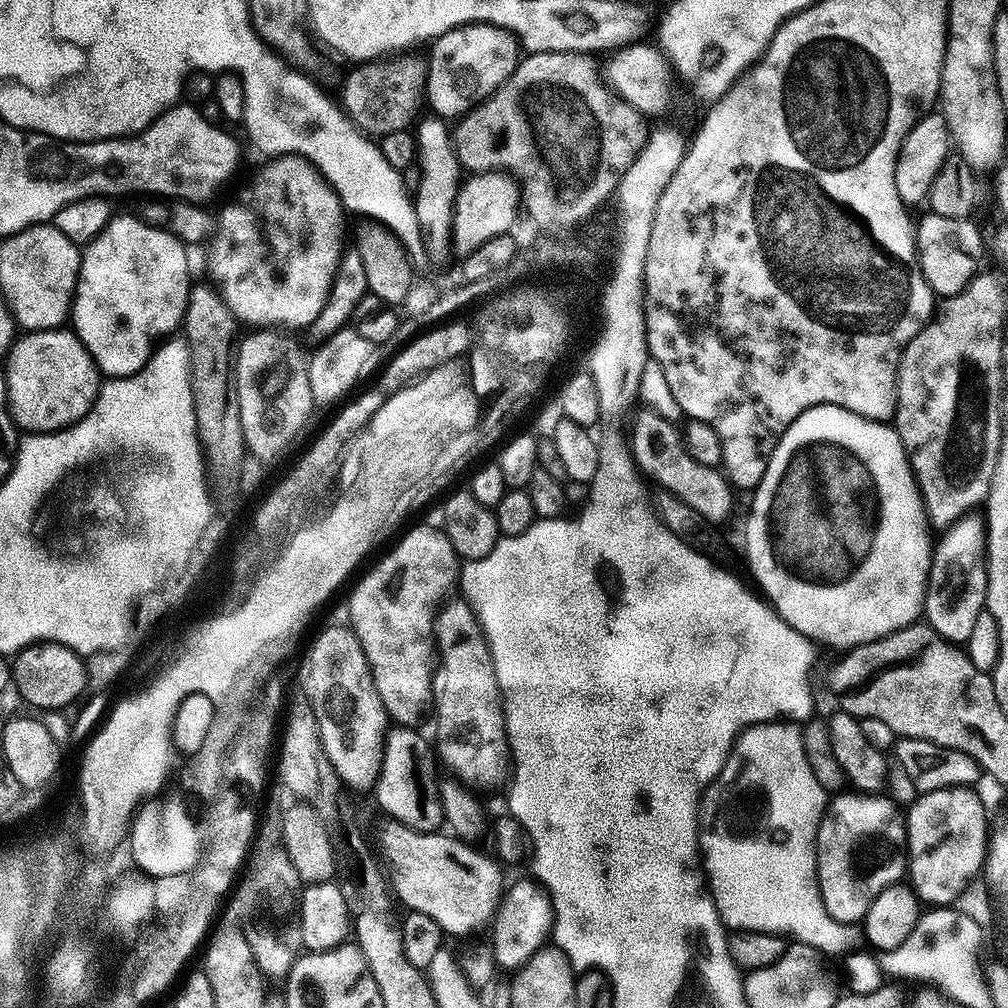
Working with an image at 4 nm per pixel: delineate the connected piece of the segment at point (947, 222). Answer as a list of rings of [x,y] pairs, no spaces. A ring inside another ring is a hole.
[[[929,211],[928,216],[916,224],[916,243],[920,253],[920,264],[928,285],[937,297],[947,298],[964,291],[969,282],[981,271],[980,259],[984,256],[984,240],[976,229],[975,219],[959,220],[946,218]]]

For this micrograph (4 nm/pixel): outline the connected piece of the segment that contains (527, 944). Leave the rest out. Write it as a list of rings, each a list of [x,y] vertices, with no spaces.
[[[527,879],[516,880],[513,884],[511,881],[507,885],[504,895],[500,897],[500,905],[496,907],[496,915],[490,921],[490,947],[501,969],[518,970],[552,935],[552,899],[548,890],[535,879]]]

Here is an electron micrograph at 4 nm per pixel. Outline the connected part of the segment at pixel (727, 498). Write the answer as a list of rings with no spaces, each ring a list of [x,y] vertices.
[[[651,410],[637,411],[636,425],[630,428],[630,447],[632,459],[635,460],[637,469],[649,481],[660,484],[663,491],[673,492],[690,510],[698,510],[702,518],[709,522],[724,520],[732,512],[733,485],[729,484],[720,468],[702,466],[702,462],[694,462],[684,445],[681,429],[671,420],[664,420],[658,413]]]

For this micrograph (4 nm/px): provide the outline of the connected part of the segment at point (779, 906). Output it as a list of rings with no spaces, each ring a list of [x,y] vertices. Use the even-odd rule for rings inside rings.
[[[795,723],[754,724],[736,737],[722,770],[700,798],[702,867],[720,919],[729,929],[793,936],[795,943],[815,948],[828,958],[844,958],[861,947],[862,932],[856,924],[830,918],[816,877],[816,835],[829,803],[830,793],[814,778],[814,770],[806,762],[802,731]]]

